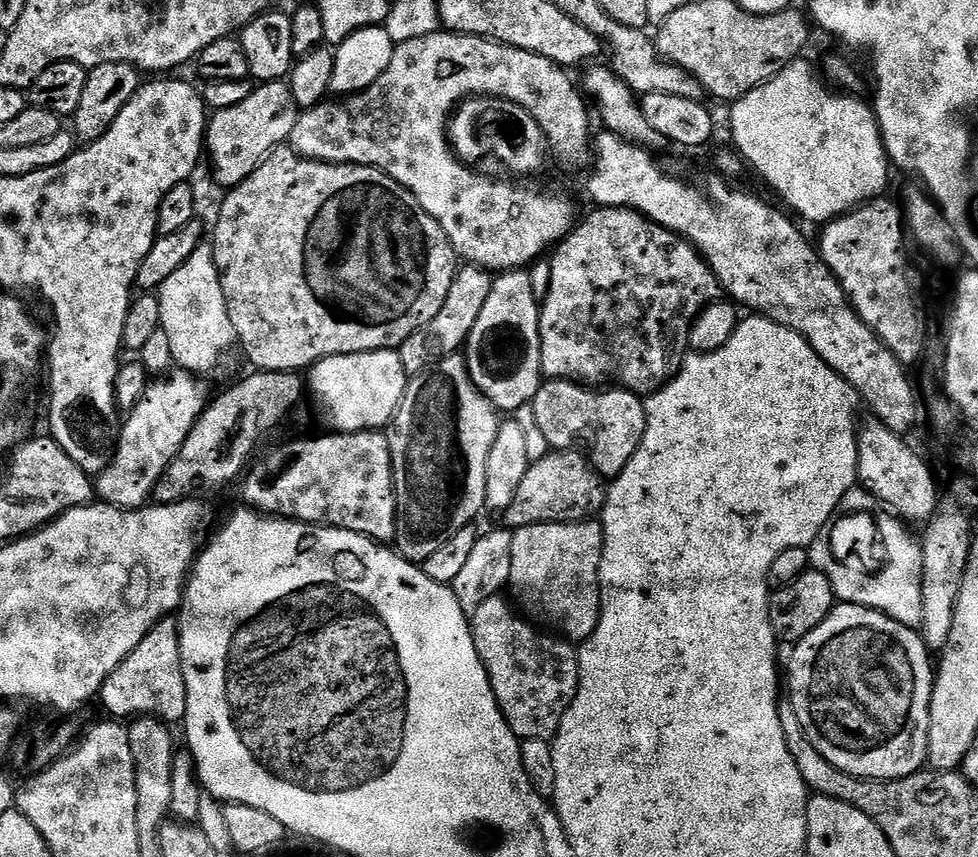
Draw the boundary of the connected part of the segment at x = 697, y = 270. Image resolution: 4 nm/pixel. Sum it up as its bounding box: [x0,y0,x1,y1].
[540,207,722,398]

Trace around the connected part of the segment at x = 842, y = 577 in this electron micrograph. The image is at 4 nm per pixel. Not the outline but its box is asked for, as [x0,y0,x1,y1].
[810,515,922,629]

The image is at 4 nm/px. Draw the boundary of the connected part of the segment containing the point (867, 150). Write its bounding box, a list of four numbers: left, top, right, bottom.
[731,58,890,226]

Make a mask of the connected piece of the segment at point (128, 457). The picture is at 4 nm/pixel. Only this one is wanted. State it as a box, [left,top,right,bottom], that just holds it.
[94,370,210,510]

